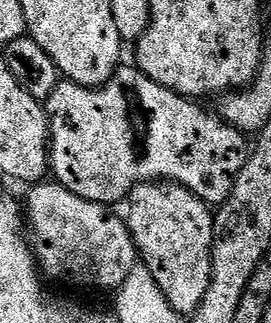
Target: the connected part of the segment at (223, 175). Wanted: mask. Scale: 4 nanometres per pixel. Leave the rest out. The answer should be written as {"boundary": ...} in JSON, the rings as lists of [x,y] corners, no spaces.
{"boundary":[[[131,66],[121,67],[115,79],[109,81],[100,88],[83,88],[80,84],[70,81],[67,78],[61,79],[56,89],[50,94],[46,101],[48,114],[51,117],[51,175],[61,184],[62,187],[68,188],[74,194],[86,198],[95,204],[105,206],[116,206],[120,199],[127,197],[132,189],[138,184],[149,182],[167,182],[169,184],[181,184],[183,188],[189,188],[193,194],[199,197],[209,206],[220,206],[231,194],[232,187],[235,184],[236,175],[242,170],[247,162],[250,153],[249,141],[246,142],[245,133],[232,124],[228,124],[219,115],[211,116],[204,108],[199,108],[199,103],[191,99],[179,96],[177,92],[172,92],[168,88],[162,87],[158,82],[144,75],[139,67]]]}

